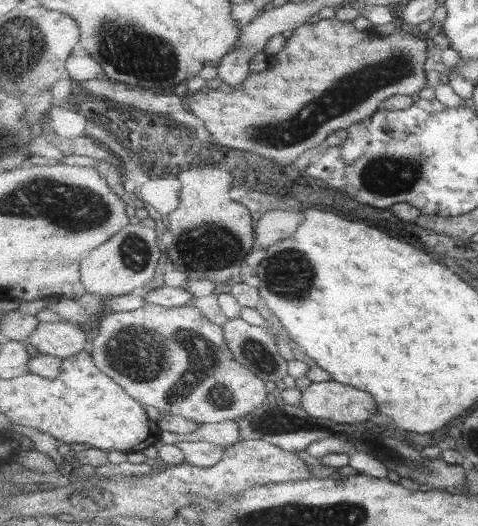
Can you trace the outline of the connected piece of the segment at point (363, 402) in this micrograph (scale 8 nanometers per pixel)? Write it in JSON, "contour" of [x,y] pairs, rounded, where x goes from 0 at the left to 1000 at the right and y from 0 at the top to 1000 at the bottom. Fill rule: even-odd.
{"contour":[[[688,722],[653,728],[634,743],[634,776],[661,795],[720,806],[770,802],[795,785],[791,762],[768,743]]]}

